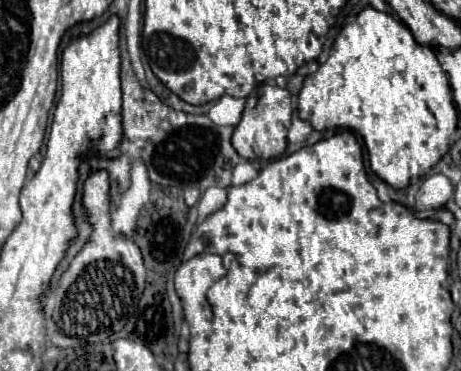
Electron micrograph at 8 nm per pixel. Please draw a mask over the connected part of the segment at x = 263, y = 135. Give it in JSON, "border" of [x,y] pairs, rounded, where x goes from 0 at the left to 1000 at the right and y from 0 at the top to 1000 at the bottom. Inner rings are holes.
{"border":[[[562,226],[553,248],[531,275],[531,296],[523,313],[523,329],[510,340],[501,388],[514,404],[514,415],[544,437],[579,437],[588,426],[601,426],[614,415],[623,394],[623,345],[631,334],[636,313],[636,275],[618,237],[588,232],[588,226]]]}

